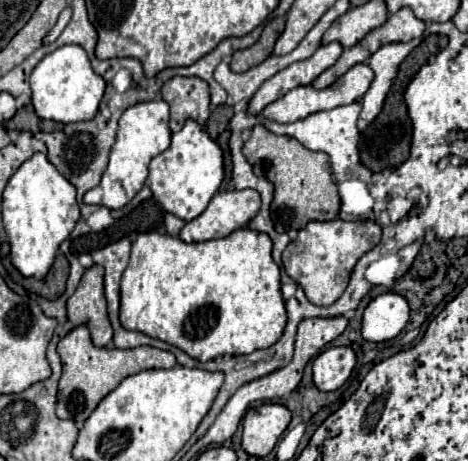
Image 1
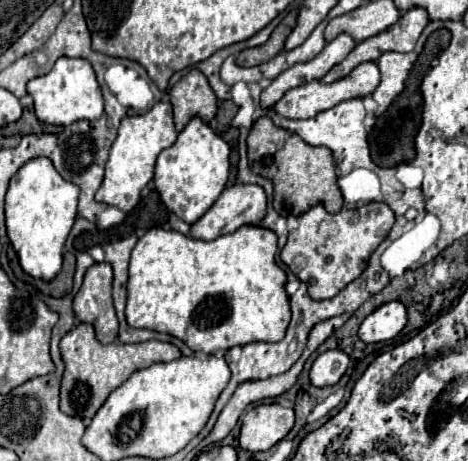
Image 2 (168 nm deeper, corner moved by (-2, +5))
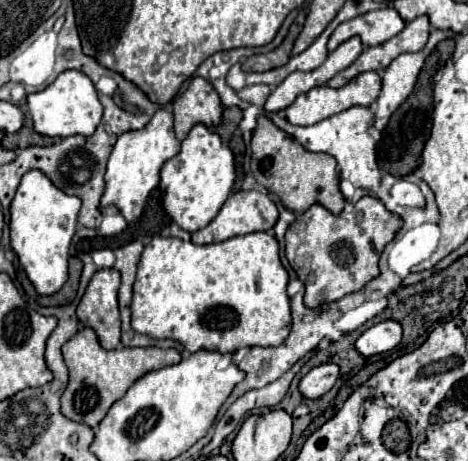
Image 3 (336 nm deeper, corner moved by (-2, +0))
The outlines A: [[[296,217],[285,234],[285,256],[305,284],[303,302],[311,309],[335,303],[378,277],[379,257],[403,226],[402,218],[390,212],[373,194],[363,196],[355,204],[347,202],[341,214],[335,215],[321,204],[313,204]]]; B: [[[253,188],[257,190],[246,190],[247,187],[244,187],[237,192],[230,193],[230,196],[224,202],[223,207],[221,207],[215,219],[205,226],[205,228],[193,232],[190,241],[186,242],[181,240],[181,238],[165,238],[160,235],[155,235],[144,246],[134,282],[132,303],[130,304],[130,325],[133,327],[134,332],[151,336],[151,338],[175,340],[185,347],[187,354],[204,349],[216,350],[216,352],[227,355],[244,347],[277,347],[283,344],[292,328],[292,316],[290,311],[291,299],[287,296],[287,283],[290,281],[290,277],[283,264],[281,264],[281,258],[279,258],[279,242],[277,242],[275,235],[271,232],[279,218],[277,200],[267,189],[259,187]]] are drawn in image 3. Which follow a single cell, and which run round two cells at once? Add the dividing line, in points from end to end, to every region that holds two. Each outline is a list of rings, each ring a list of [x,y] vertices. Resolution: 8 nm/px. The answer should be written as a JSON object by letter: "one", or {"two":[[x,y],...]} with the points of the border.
{"A":"one","B":{"two":[[270,232],[252,231],[205,244],[197,244],[190,241]]}}

